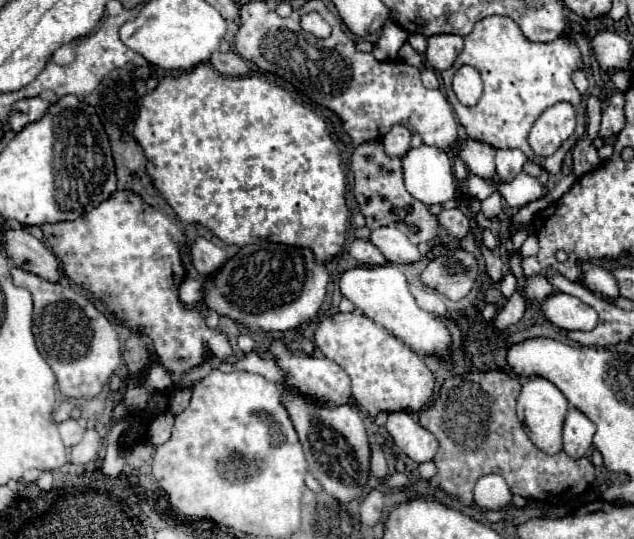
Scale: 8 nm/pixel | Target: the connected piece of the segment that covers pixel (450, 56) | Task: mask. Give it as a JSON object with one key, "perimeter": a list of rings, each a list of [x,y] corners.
{"perimeter":[[[441,33],[441,35],[431,35],[427,39],[427,63],[437,69],[437,71],[445,71],[453,65],[455,57],[461,53],[463,49],[463,37],[459,35],[451,35],[451,33]]]}

